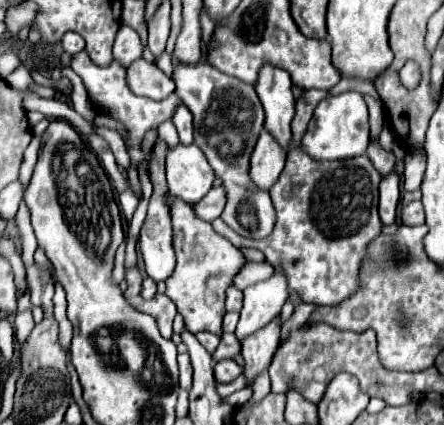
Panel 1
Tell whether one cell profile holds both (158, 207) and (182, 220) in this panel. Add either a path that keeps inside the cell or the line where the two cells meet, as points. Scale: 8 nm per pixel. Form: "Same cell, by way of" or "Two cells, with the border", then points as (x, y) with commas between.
Two cells, with the border (166, 282), (167, 279), (173, 274), (176, 265), (176, 255), (172, 244), (172, 223), (171, 214), (169, 213), (168, 206), (168, 194)

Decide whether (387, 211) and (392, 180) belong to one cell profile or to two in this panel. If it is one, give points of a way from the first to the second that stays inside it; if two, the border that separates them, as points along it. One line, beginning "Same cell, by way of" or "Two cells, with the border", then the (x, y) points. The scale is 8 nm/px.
Same cell, by way of (385, 196)

